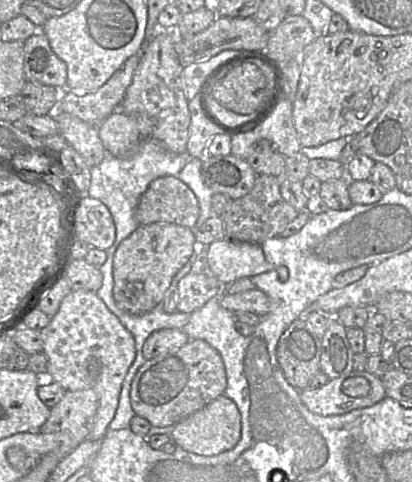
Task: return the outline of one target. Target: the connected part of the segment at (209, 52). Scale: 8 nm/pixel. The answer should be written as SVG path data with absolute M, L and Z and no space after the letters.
M253 16L217 17L208 28L188 37L182 37L177 27L167 27L167 29L173 30L174 49L184 66L206 60L224 50L265 50L269 39L269 32L261 27Z

